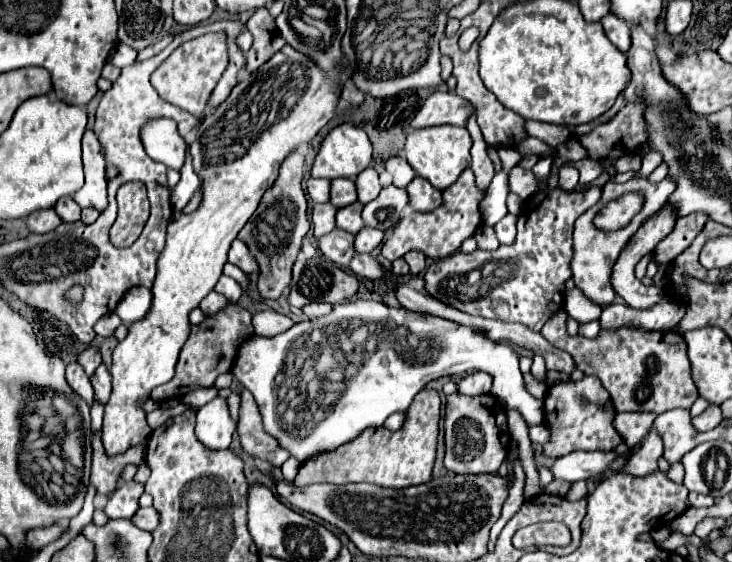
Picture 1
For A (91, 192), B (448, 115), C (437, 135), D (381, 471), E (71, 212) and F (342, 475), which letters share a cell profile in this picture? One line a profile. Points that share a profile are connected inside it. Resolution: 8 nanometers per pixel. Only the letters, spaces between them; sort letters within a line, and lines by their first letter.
A
B
C
D F
E

